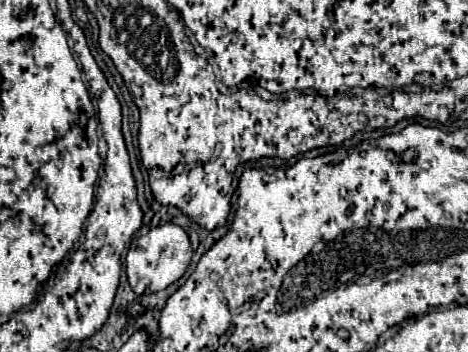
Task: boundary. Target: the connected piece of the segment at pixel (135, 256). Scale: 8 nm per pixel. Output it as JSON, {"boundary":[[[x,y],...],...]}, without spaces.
{"boundary":[[[165,223],[159,225],[155,229],[151,229],[147,235],[141,235],[127,253],[125,259],[125,271],[127,271],[127,279],[131,289],[137,295],[143,293],[155,293],[165,289],[167,285],[175,283],[179,277],[183,277],[183,273],[189,267],[193,249],[191,249],[191,241],[189,235],[175,223]]]}

